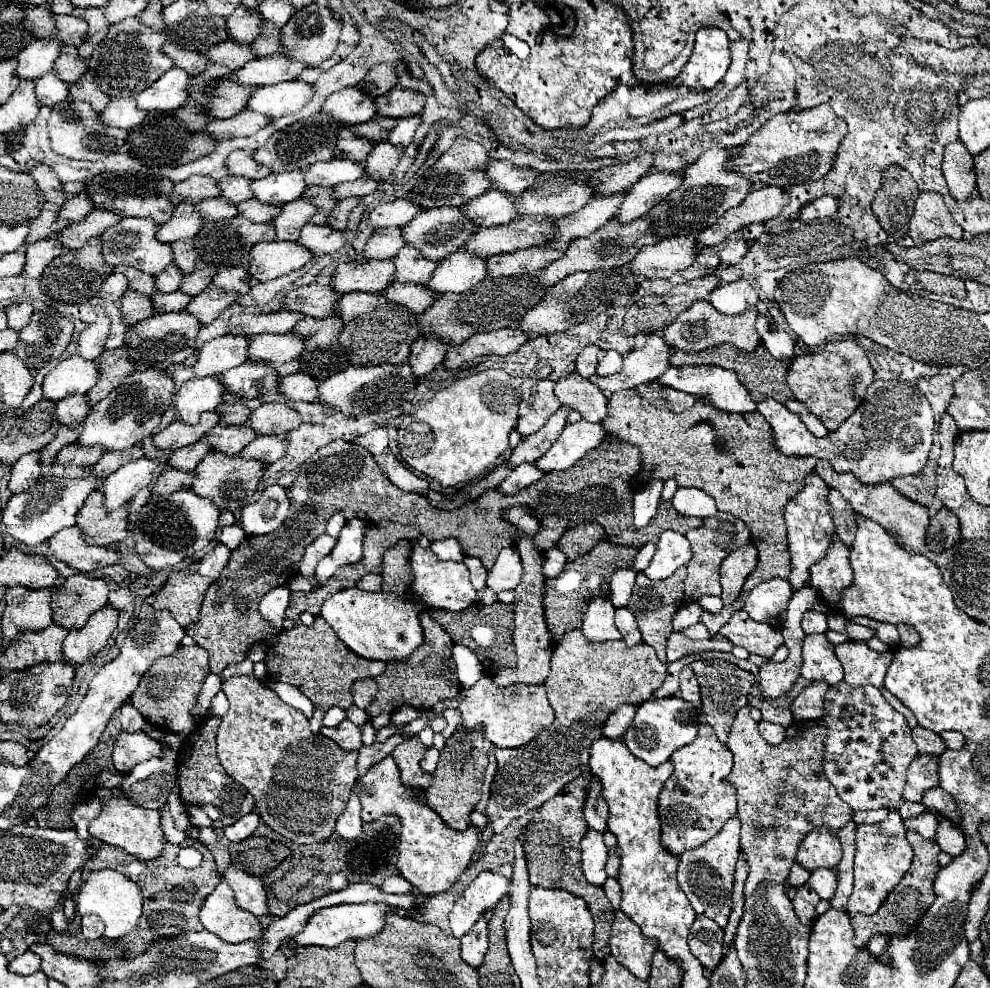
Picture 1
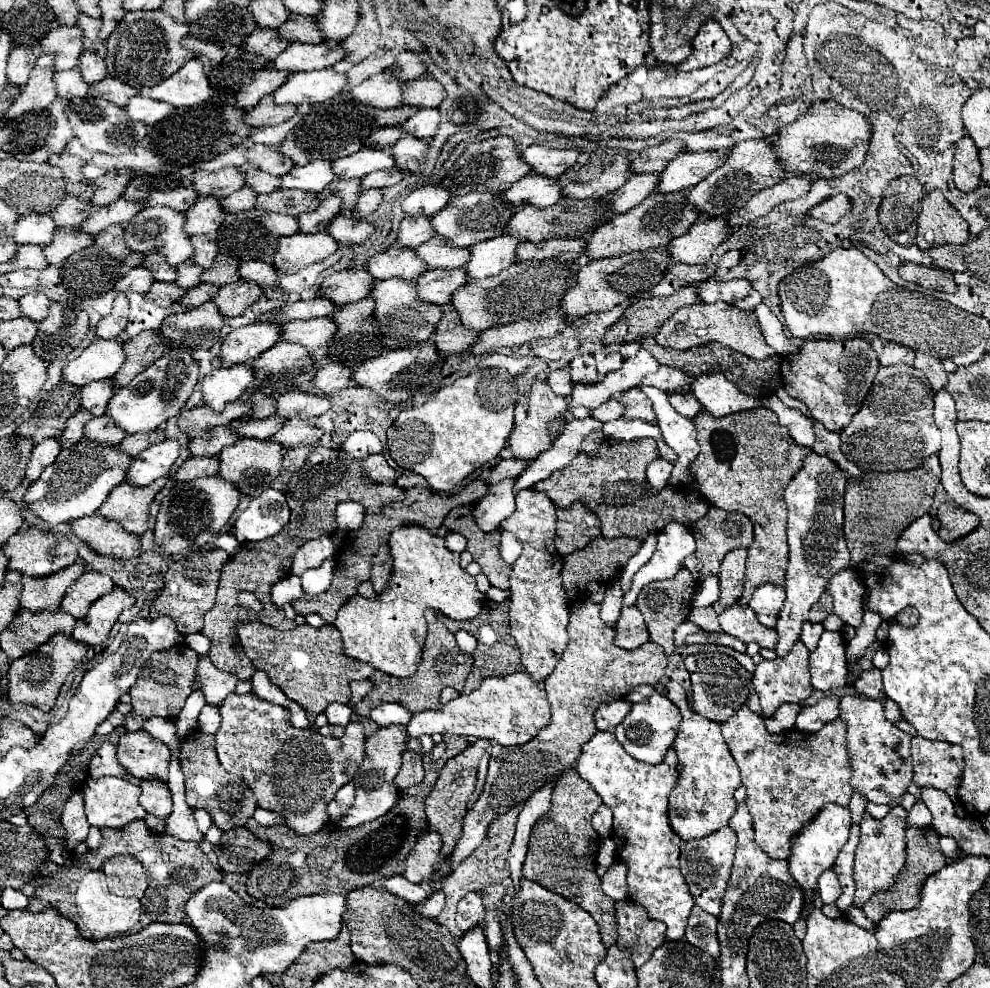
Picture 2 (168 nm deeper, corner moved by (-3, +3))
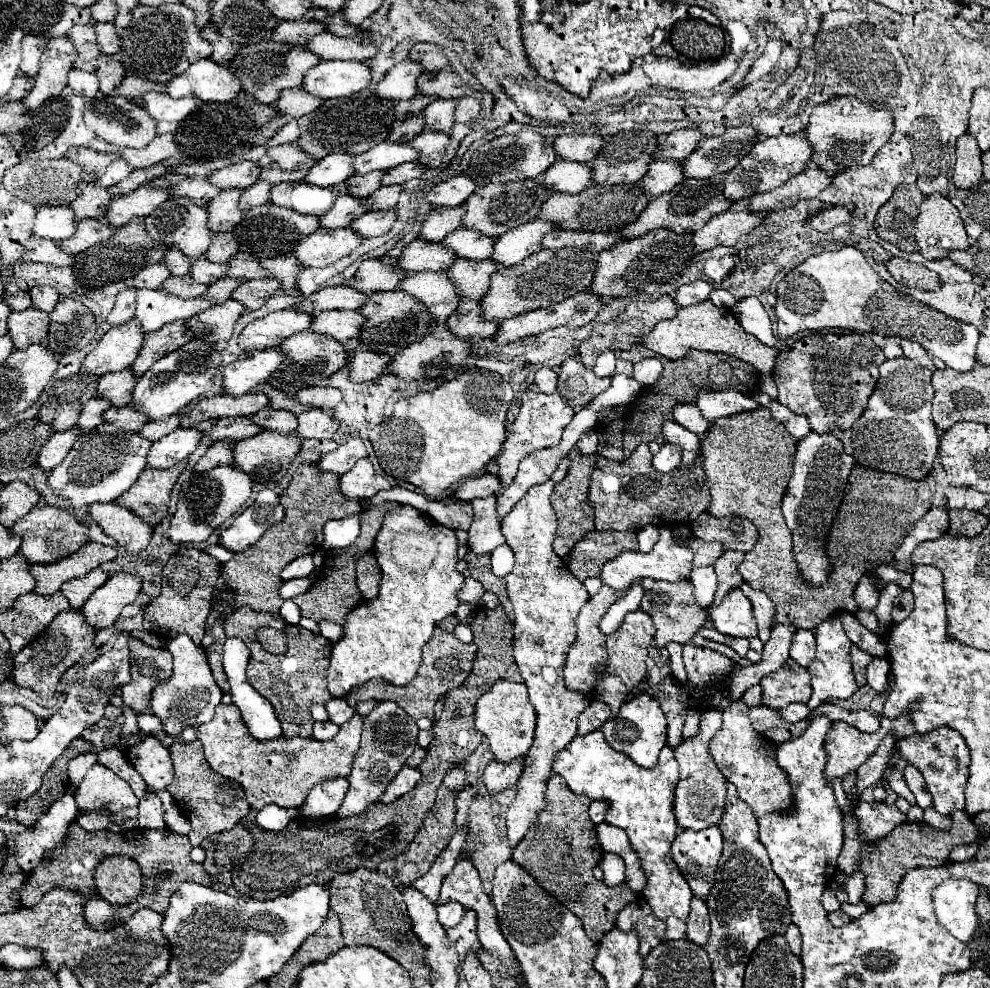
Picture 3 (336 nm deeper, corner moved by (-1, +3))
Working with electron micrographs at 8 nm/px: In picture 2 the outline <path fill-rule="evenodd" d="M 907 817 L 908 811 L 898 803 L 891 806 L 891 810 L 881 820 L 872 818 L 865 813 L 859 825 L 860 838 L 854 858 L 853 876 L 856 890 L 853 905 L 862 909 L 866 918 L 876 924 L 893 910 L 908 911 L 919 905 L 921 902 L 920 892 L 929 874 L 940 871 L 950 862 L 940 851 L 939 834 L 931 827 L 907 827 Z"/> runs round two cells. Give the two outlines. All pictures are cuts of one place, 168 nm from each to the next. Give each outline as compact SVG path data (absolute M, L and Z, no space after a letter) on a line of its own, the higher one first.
M898 803L881 820L872 818L867 813L859 825L860 838L854 858L854 881L856 890L853 905L862 909L864 904L877 892L883 892L896 883L896 878L906 867L907 848L905 833L907 830L908 811Z
M907 827L905 837L907 848L906 867L903 867L901 874L896 878L896 883L890 889L877 892L862 907L866 918L876 924L882 920L883 916L890 914L893 910L908 911L919 905L921 902L920 892L929 874L940 871L942 867L950 862L940 851L939 834L931 827Z

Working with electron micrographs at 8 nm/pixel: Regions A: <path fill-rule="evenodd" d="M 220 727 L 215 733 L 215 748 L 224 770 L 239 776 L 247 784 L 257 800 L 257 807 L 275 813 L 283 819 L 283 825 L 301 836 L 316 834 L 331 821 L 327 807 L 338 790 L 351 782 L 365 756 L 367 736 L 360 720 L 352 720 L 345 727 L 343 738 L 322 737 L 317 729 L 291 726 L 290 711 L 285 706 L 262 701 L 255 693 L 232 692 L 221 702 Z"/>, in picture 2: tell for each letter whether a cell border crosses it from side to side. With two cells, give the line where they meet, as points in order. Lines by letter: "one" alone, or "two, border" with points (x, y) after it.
A: one

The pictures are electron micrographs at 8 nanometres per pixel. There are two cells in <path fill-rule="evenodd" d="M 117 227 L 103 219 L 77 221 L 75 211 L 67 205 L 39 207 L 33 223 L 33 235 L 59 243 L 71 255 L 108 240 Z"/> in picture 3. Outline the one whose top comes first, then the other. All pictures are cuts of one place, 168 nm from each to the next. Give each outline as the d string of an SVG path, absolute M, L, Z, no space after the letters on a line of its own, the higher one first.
M54 205L39 207L33 223L33 235L59 243L76 233L77 218L72 207Z
M85 219L77 221L76 233L59 242L59 246L71 255L79 254L88 248L108 240L117 227L111 226L103 219Z

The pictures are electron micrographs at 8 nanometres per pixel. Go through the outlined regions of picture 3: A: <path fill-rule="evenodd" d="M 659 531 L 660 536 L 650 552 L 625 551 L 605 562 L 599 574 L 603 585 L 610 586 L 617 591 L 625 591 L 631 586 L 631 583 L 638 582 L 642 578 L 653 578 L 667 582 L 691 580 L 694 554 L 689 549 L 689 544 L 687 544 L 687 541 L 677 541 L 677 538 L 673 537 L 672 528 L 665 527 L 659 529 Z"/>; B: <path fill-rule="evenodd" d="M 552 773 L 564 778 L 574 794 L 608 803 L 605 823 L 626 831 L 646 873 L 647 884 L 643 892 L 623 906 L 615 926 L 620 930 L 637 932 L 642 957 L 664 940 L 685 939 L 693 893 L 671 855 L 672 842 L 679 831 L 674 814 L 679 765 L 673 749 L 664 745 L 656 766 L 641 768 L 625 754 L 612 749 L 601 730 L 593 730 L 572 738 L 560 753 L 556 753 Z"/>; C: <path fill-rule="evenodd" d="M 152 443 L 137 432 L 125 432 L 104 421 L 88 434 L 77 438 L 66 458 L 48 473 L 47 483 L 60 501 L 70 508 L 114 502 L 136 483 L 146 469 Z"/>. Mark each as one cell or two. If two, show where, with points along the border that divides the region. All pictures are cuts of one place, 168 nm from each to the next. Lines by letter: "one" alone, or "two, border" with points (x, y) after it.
A: one
B: two, border (640, 896), (651, 908), (651, 911), (663, 921), (665, 939)
C: one

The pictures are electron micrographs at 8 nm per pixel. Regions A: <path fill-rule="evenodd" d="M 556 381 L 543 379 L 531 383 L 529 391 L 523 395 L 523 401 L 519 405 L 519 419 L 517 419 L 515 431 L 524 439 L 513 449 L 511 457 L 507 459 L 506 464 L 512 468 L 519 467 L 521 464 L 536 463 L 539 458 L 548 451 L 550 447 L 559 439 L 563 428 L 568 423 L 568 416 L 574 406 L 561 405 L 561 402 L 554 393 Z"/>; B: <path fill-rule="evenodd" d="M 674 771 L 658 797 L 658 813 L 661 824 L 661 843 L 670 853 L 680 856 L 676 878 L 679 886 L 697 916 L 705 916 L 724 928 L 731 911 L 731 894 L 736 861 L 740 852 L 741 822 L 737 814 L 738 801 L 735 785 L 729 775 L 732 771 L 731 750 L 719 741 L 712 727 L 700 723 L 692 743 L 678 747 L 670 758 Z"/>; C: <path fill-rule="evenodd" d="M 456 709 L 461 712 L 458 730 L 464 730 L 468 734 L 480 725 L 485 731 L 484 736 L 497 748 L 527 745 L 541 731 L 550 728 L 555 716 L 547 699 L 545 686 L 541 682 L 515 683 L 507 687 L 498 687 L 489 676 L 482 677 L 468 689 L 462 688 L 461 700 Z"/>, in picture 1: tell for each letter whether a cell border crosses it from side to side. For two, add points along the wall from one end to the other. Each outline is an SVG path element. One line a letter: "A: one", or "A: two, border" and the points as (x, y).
A: two, border (561, 405), (535, 432), (523, 437)
B: two, border (736, 814), (731, 816), (713, 836), (702, 844), (686, 850), (680, 856)
C: one

